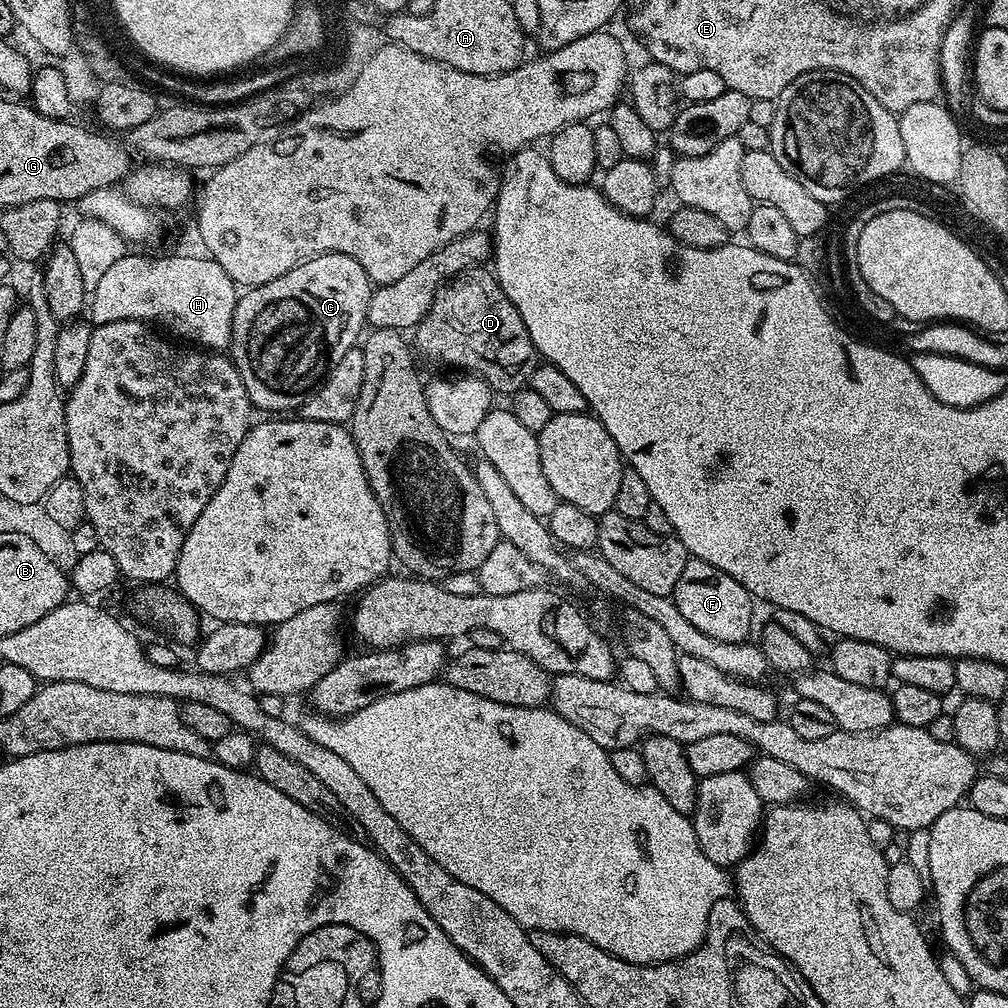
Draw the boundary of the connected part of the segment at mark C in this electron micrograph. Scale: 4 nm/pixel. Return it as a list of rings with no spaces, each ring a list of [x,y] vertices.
[[[323,252],[321,256],[314,256],[311,260],[304,260],[300,264],[294,264],[290,271],[282,274],[282,278],[274,278],[274,282],[266,282],[257,288],[249,288],[237,299],[234,306],[234,318],[232,319],[232,343],[230,345],[230,359],[235,364],[238,374],[248,391],[248,397],[253,409],[264,411],[264,414],[288,414],[291,410],[299,409],[306,397],[319,385],[320,381],[328,375],[329,370],[346,354],[346,350],[357,347],[362,333],[366,328],[368,318],[368,303],[372,297],[374,285],[368,279],[366,270],[354,262],[352,256],[338,254],[337,252]]]

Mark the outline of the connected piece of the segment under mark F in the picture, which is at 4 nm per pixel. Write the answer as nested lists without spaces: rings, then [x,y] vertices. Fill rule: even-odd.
[[[690,558],[678,577],[678,586],[674,586],[671,598],[682,616],[710,638],[719,642],[742,643],[751,637],[753,596],[734,582],[730,574],[718,570],[718,566],[710,566],[710,562]]]

